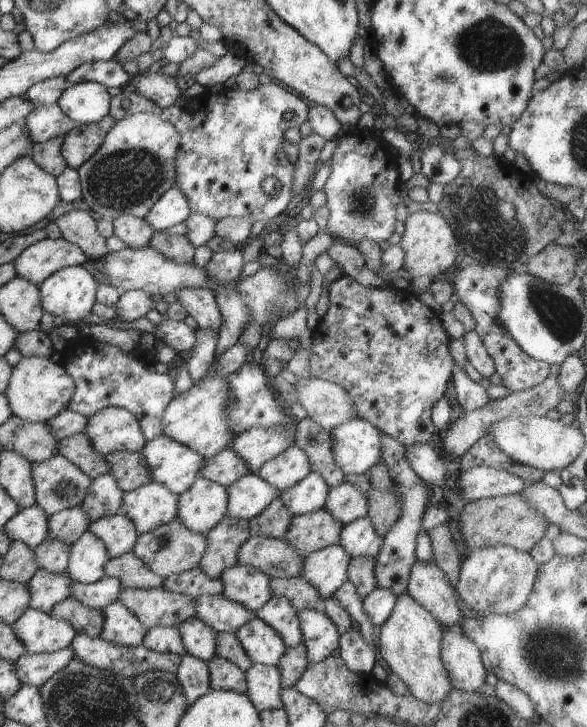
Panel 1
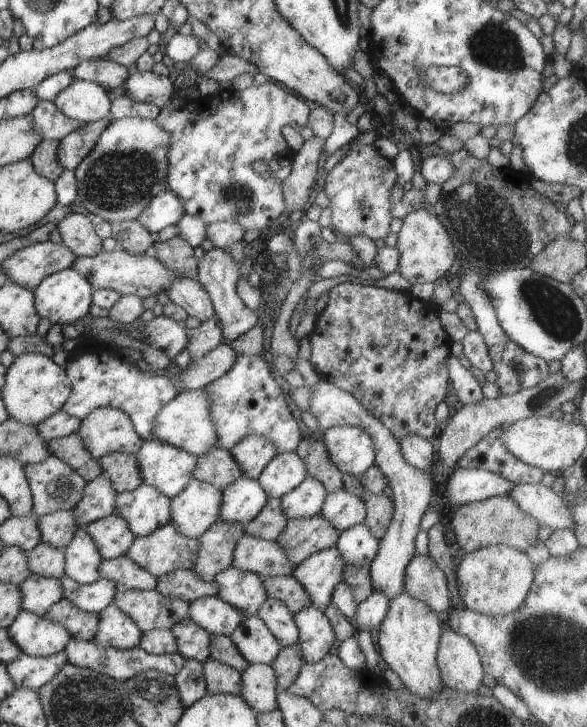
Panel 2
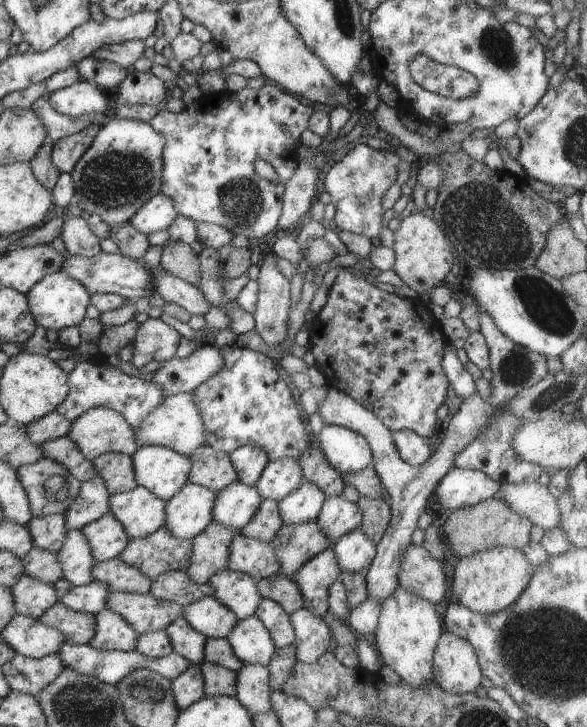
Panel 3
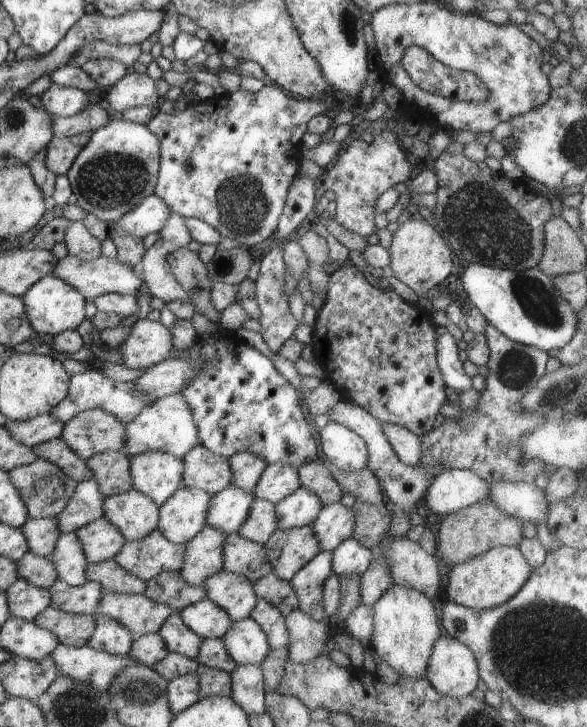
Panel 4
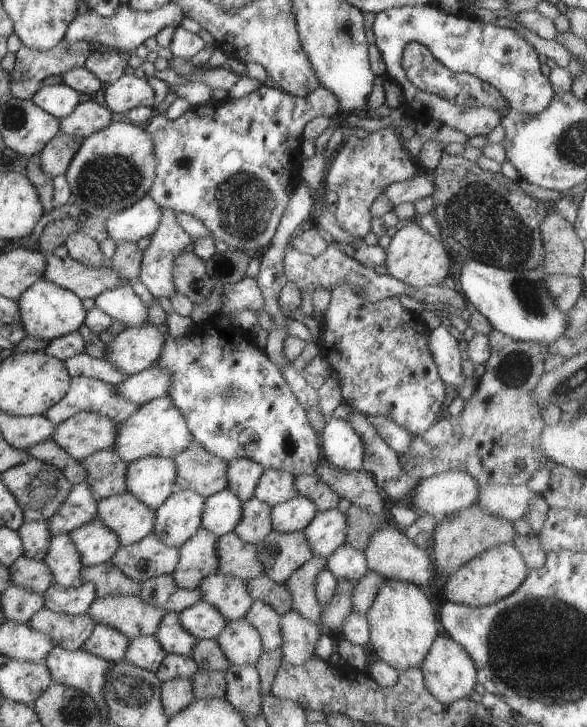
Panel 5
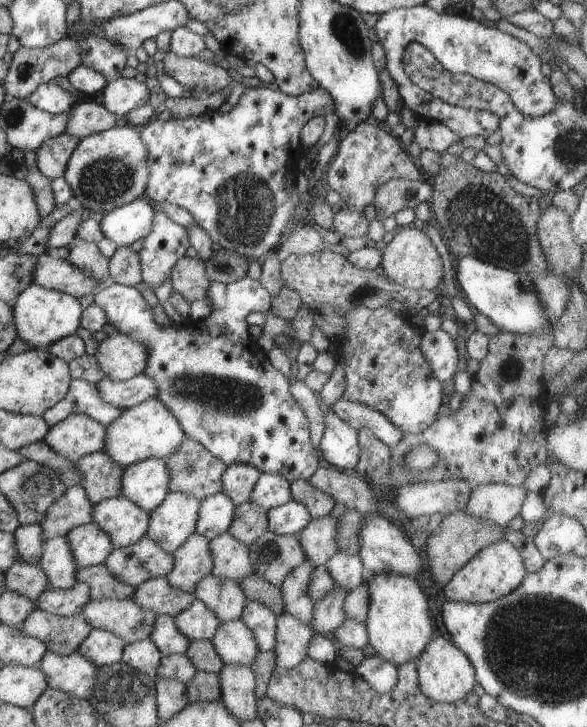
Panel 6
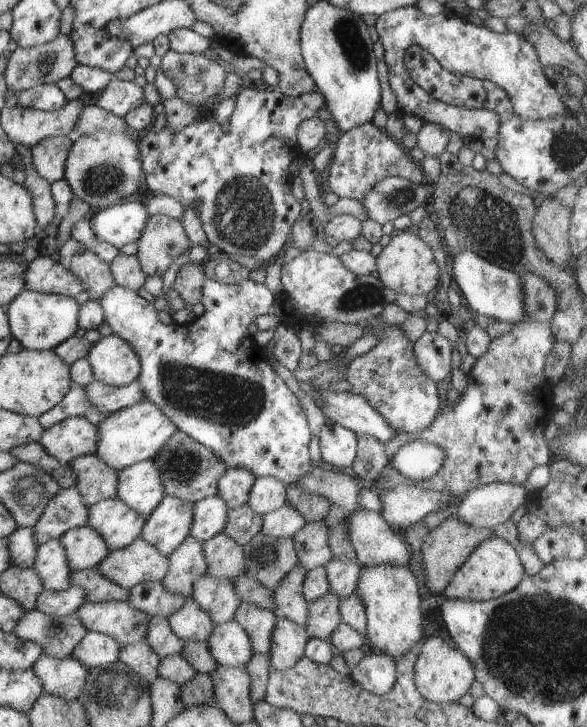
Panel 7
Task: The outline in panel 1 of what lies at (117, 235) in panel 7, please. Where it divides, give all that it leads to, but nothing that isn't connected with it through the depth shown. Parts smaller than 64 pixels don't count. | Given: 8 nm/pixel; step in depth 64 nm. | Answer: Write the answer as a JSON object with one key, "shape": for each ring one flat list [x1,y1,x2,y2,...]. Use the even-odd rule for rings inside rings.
{"shape":[[173,187,164,196,160,196,160,200,152,206,145,218,154,231,165,231,176,224,185,223,192,213,194,210,190,208,188,196]]}

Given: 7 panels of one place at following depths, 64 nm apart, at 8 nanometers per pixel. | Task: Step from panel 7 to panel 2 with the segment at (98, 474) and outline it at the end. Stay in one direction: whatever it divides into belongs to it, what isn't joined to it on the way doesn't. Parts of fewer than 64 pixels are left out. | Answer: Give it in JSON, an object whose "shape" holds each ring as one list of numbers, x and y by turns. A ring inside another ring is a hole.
{"shape":[[112,452,98,459,104,476,112,480,112,488,118,493,128,492,144,485,144,478,135,454]]}

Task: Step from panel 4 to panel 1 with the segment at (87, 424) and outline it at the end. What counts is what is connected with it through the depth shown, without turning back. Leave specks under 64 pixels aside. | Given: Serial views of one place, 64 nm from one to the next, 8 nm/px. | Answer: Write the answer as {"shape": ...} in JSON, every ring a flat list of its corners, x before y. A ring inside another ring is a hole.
{"shape":[[107,407,88,417,84,433,94,450,106,457,112,452,141,452,147,439,136,416,119,407]]}

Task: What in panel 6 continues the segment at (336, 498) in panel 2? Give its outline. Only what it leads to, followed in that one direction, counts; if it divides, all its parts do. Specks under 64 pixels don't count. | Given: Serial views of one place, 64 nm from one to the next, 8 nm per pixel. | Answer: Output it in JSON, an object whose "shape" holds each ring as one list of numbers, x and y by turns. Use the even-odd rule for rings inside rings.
{"shape":[[326,514,314,518,296,536,305,554,305,560,313,567,325,565,337,553,336,516]]}

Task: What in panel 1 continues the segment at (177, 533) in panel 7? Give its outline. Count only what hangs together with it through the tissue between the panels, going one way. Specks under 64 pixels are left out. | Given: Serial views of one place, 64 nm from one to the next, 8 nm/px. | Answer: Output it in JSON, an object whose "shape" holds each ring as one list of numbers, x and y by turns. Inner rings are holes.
{"shape":[[199,478,188,492,180,495,180,522,198,534,210,532,228,514,228,487]]}

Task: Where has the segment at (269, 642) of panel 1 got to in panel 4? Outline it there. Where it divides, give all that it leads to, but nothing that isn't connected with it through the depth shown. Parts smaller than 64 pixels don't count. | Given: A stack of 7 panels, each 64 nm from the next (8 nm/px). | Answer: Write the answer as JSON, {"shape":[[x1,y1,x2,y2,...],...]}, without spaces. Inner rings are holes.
{"shape":[[253,617,234,621,221,640,232,660,240,666,261,665,272,650,262,626]]}

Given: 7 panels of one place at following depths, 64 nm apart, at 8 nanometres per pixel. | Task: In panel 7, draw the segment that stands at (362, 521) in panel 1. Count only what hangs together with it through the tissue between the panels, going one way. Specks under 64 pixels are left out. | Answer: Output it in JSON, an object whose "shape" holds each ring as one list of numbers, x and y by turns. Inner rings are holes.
{"shape":[[330,559,323,567,328,577,330,593,333,593,339,599,343,599,355,592,359,570,362,567,356,560]]}

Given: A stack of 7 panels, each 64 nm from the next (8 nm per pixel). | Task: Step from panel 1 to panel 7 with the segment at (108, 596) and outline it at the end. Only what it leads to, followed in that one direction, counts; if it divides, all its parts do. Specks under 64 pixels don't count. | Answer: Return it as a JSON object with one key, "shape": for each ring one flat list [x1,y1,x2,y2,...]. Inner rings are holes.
{"shape":[[70,585,68,590,60,592,44,589,35,602,35,609,49,615,66,616,75,613,86,602,85,598,84,588,76,585]]}

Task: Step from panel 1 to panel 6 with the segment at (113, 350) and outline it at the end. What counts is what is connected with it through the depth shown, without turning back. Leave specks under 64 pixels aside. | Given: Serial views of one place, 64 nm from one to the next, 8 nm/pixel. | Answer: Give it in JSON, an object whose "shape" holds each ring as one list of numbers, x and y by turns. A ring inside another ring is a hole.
{"shape":[[72,379,64,399,41,416,50,424,50,427,56,426,68,416,76,414,90,416,92,420,107,426,120,418,122,412,124,412,124,408,116,408,116,406,104,402,96,384,86,382,86,380]]}

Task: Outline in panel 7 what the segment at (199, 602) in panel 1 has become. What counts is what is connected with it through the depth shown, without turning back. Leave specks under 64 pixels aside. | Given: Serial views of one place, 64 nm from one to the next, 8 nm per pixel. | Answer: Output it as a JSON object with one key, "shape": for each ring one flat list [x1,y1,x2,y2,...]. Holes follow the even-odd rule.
{"shape":[[192,597,170,616,167,616,169,627,180,640,206,642,212,632,213,620,210,615,196,604]]}

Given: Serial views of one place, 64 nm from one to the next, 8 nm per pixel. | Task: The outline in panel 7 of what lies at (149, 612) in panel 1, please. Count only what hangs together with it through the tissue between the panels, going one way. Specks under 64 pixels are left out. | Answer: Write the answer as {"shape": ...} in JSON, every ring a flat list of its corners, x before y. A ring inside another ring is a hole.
{"shape":[[86,601,76,609,75,615,88,631,94,631,111,636,121,646,128,646,145,640,150,617,142,611,136,610,128,601,108,601,103,603,89,603]]}

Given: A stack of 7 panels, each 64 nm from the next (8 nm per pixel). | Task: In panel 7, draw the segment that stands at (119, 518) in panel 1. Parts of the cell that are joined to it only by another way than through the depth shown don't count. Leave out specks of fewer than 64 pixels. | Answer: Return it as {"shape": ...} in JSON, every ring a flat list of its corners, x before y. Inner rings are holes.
{"shape":[[87,524,70,529,59,540,65,548,68,566,72,572,97,567,110,552,100,534]]}

